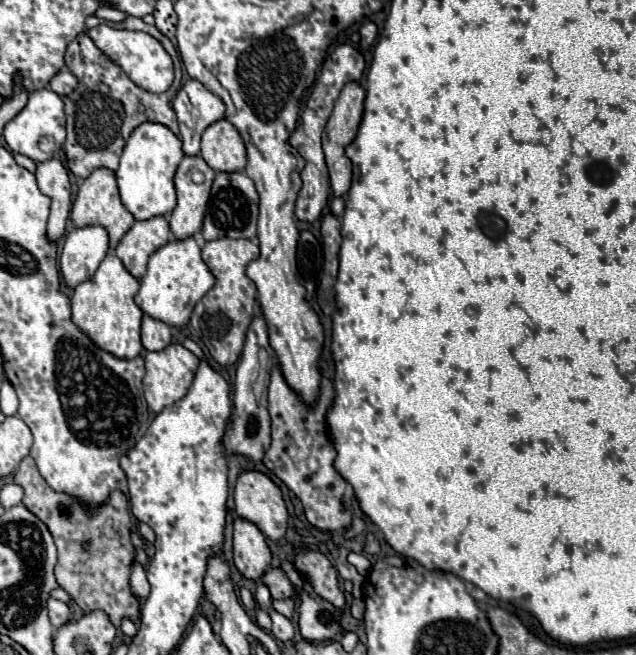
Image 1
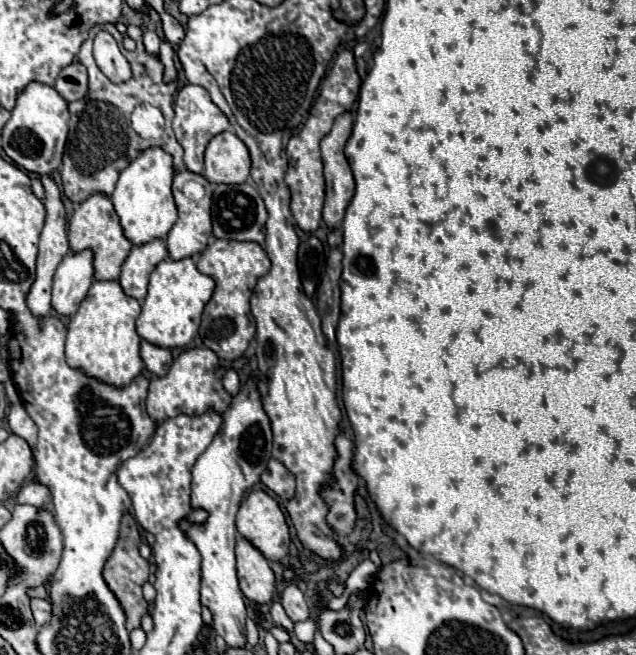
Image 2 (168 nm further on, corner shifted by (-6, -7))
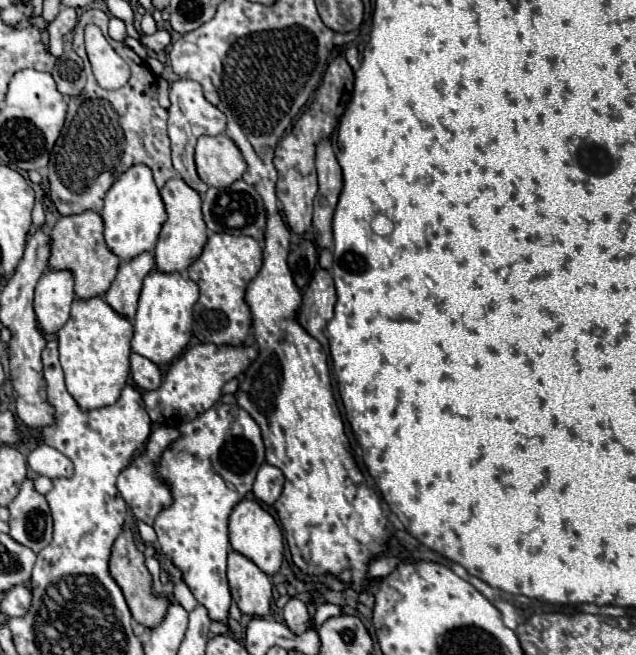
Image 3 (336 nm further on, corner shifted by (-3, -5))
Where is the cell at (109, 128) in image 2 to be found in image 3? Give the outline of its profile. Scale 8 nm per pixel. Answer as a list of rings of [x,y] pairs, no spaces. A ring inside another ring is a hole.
[[[97,8],[85,10],[79,16],[73,36],[73,50],[85,60],[87,66],[87,86],[85,90],[71,98],[71,108],[61,130],[61,136],[51,152],[49,162],[49,190],[51,200],[57,210],[65,216],[79,214],[83,210],[103,208],[103,198],[113,182],[133,164],[147,164],[153,170],[157,186],[163,188],[167,180],[175,178],[177,172],[171,164],[171,146],[167,136],[167,110],[157,100],[157,76],[149,70],[147,62],[137,56],[125,42],[117,42],[109,36],[109,44],[117,54],[121,54],[129,68],[131,78],[127,86],[119,90],[105,90],[97,84],[91,64],[87,62],[83,30],[87,24],[97,24],[107,34],[109,16]]]

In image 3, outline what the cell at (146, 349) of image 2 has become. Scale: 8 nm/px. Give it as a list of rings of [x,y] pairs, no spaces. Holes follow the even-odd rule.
[[[131,354],[131,376],[135,380],[135,386],[143,390],[155,390],[161,384],[161,370],[155,362],[141,354]]]

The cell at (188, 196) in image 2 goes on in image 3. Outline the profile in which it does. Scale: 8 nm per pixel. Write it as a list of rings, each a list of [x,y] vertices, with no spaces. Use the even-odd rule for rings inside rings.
[[[171,178],[161,188],[161,198],[167,208],[167,222],[163,224],[163,230],[159,234],[159,242],[155,248],[155,262],[157,270],[163,272],[185,272],[187,266],[201,254],[205,242],[207,242],[207,226],[201,212],[201,196],[191,186],[185,184],[183,178]]]

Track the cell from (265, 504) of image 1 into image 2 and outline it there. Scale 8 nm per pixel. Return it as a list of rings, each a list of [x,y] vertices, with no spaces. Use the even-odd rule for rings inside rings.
[[[254,490],[242,500],[238,514],[236,514],[236,528],[238,528],[240,536],[244,536],[254,548],[258,548],[266,560],[280,562],[288,554],[290,532],[288,532],[286,518],[284,518],[278,502],[274,498],[270,498],[266,492]]]

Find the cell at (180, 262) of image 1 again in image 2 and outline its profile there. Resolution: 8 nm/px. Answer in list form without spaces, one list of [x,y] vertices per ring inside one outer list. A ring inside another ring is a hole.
[[[192,258],[162,260],[150,274],[148,296],[142,302],[142,314],[136,320],[136,332],[142,340],[160,348],[182,348],[196,335],[200,316],[214,292],[214,280],[202,274]]]

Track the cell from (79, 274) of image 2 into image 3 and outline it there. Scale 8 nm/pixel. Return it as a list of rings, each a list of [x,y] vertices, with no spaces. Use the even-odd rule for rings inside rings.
[[[49,270],[35,288],[35,314],[39,318],[39,326],[43,332],[55,334],[69,318],[71,302],[75,300],[75,278],[69,270]]]

